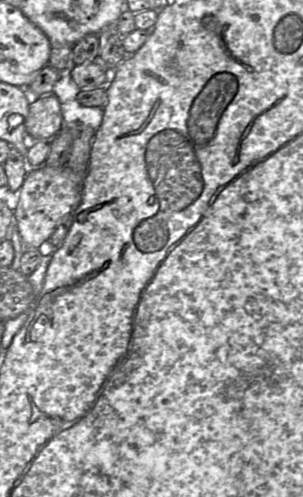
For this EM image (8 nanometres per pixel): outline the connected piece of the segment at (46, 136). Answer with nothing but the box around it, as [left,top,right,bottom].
[26,92,62,141]

